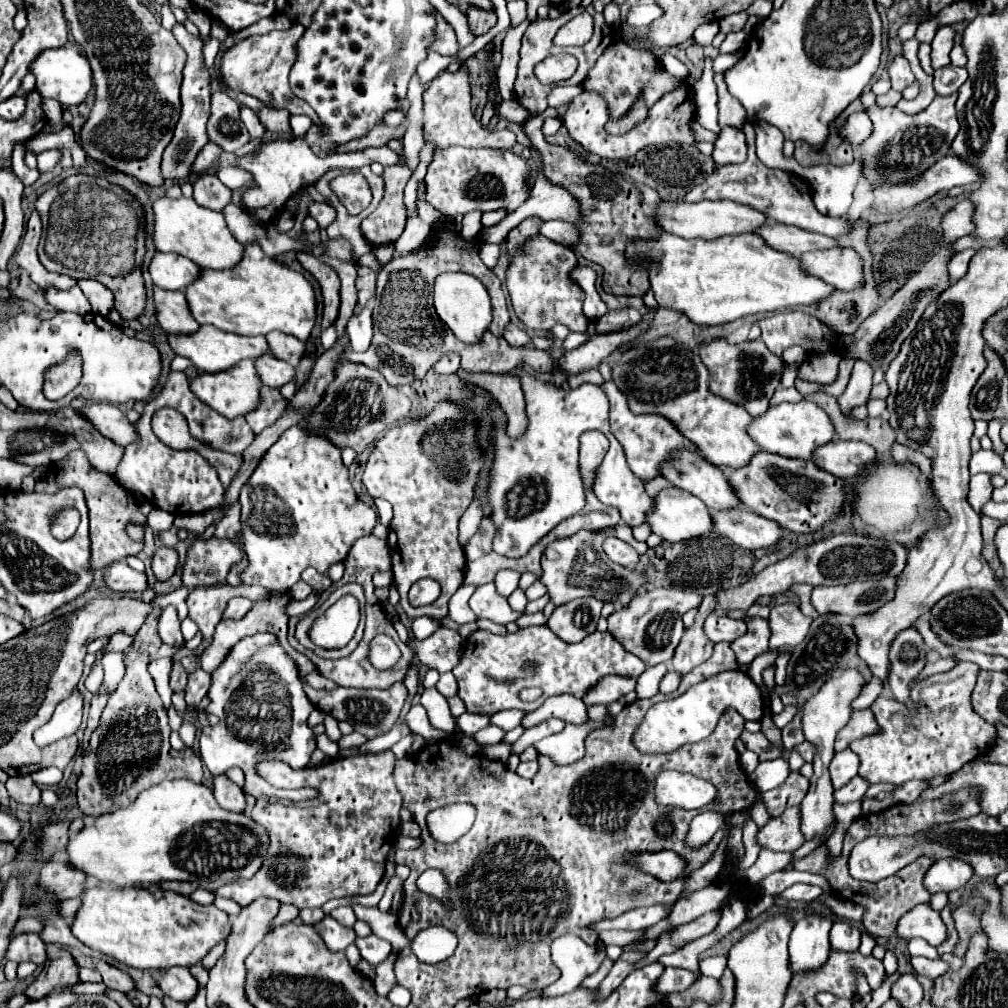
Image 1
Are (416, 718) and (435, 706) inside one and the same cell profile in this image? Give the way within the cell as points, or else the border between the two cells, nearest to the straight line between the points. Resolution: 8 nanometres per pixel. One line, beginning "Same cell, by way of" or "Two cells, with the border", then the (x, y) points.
Two cells, with the border (420, 703), (427, 711), (430, 725), (450, 735)

